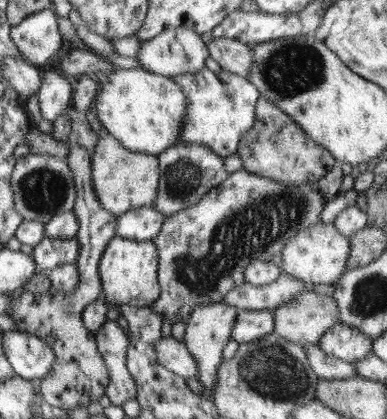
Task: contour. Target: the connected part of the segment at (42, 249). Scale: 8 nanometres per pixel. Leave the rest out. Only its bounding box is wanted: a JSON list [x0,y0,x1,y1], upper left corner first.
[30,236,80,272]

